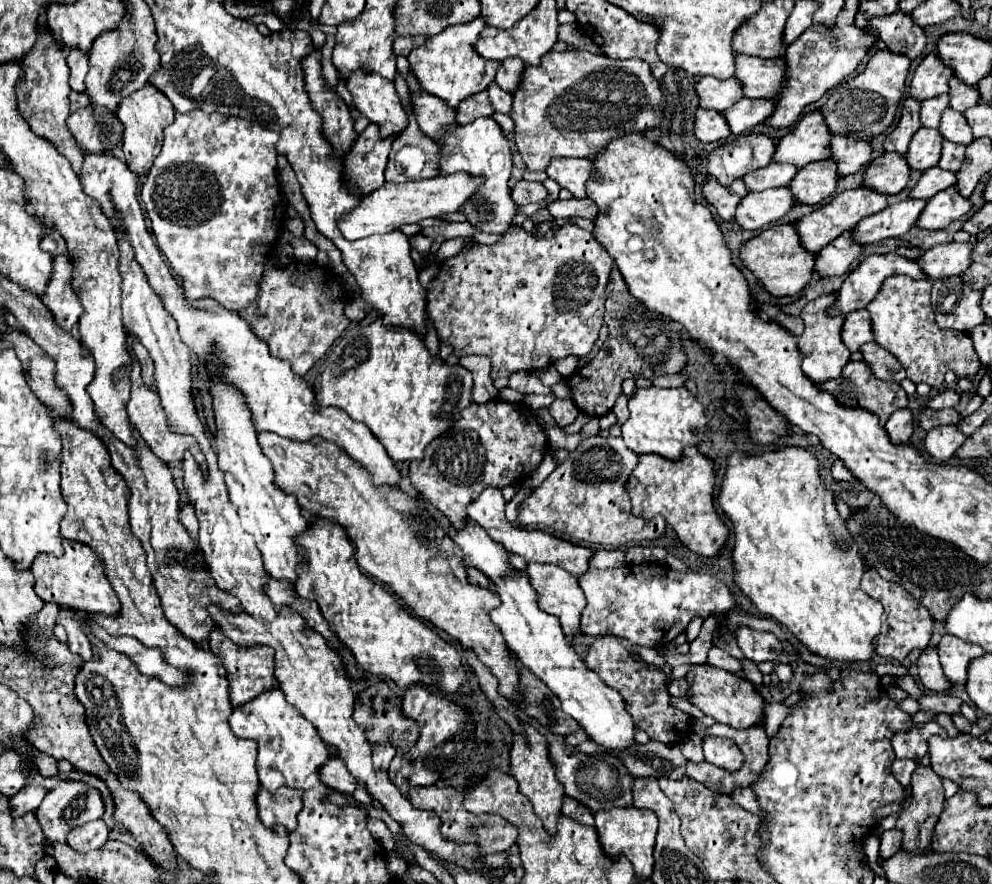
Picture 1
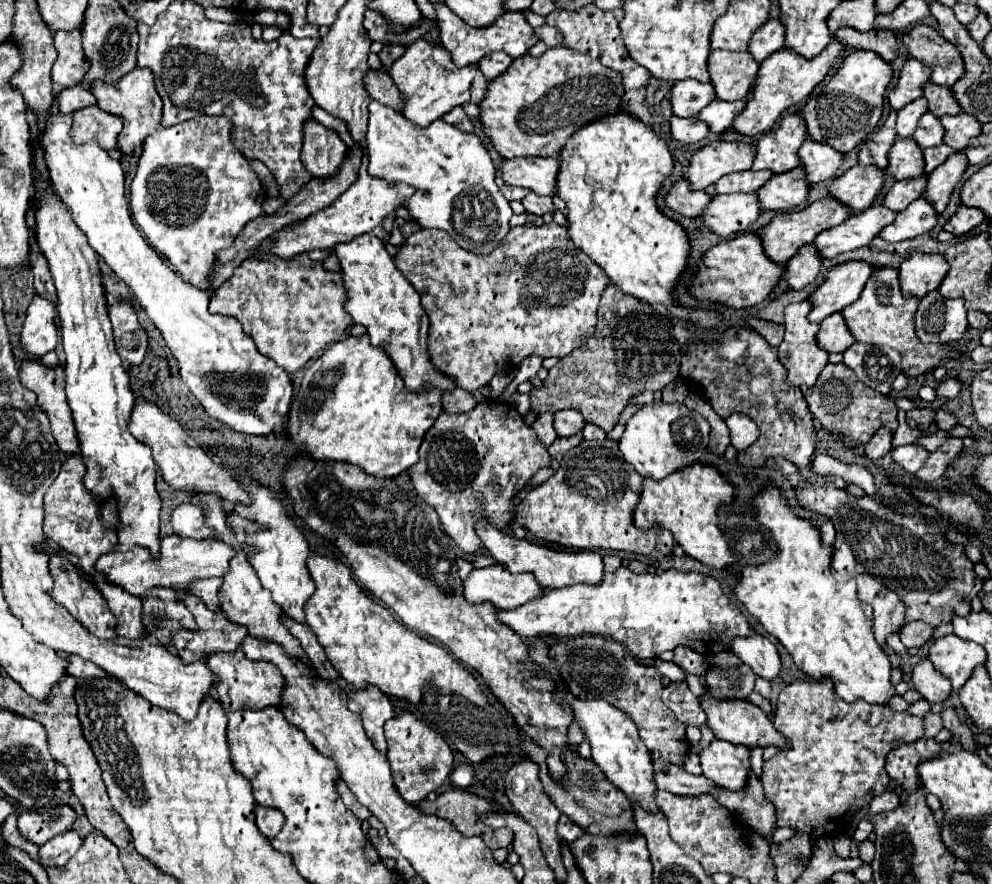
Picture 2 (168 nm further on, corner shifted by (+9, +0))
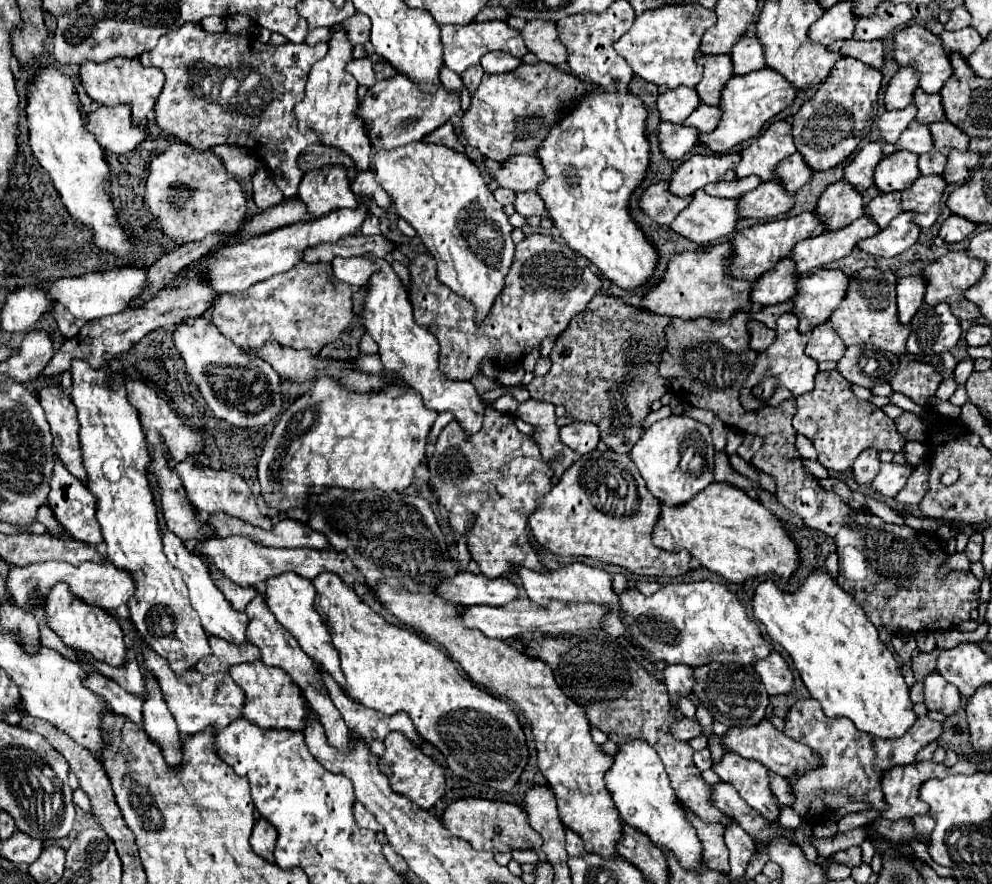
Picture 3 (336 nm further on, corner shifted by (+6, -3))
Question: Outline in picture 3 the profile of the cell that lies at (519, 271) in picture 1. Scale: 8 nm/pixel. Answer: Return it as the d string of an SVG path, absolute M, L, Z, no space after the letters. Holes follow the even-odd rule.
M532 233L516 245L512 269L508 271L504 289L500 297L496 297L492 313L488 313L488 317L482 323L476 323L476 309L472 309L472 303L464 301L464 297L456 297L456 293L452 293L446 285L440 285L440 279L436 277L436 259L432 257L432 253L428 251L418 253L410 261L408 269L410 269L410 301L414 305L414 319L438 339L440 369L446 377L452 377L452 381L470 381L474 375L480 373L480 365L484 359L490 359L496 365L518 365L520 361L524 361L528 351L540 349L540 343L546 337L558 337L560 333L564 333L572 317L584 313L592 297L602 289L602 277L590 267L590 261L586 257L572 251L566 243L558 243L554 237L542 233Z

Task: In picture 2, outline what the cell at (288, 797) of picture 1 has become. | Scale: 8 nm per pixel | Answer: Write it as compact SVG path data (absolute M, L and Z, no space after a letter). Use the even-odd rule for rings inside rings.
M257 806L255 808L255 816L257 816L257 828L261 830L261 834L265 834L265 838L273 840L279 832L281 832L281 826L285 822L283 814L279 810L273 810L273 808L261 808Z

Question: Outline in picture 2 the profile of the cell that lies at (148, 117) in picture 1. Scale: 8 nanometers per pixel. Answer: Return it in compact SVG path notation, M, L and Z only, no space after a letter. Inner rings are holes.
M135 66L131 72L127 72L119 82L115 84L107 84L107 82L93 82L91 86L93 96L97 98L97 106L105 112L113 112L117 116L121 116L125 120L125 126L119 134L119 150L123 154L131 154L135 152L143 140L147 138L149 130L155 130L161 126L161 98L155 90L155 82L153 82L153 72L149 68L139 68Z

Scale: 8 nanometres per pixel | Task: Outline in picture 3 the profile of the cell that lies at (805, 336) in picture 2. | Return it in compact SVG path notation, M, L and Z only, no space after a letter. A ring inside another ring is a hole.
M784 313L778 319L778 329L776 329L776 341L772 343L772 347L768 347L766 351L760 353L750 377L744 381L744 387L740 391L740 401L744 405L744 409L760 409L760 401L756 401L752 397L752 387L758 385L764 377L776 377L778 379L778 389L772 395L772 399L768 401L768 405L778 405L788 397L798 397L802 393L808 393L814 387L814 377L818 373L818 361L812 361L812 357L808 357L804 353L804 345L808 343L810 333L800 333L798 331L798 317L794 313Z

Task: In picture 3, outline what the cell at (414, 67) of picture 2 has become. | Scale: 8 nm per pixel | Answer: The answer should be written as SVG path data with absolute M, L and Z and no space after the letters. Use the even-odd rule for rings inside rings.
M394 75L390 79L378 81L368 89L358 115L368 127L368 135L376 149L396 149L420 141L440 125L444 125L456 111L460 111L460 93L448 91L444 85L438 85L436 93L426 93L416 85L408 75Z

